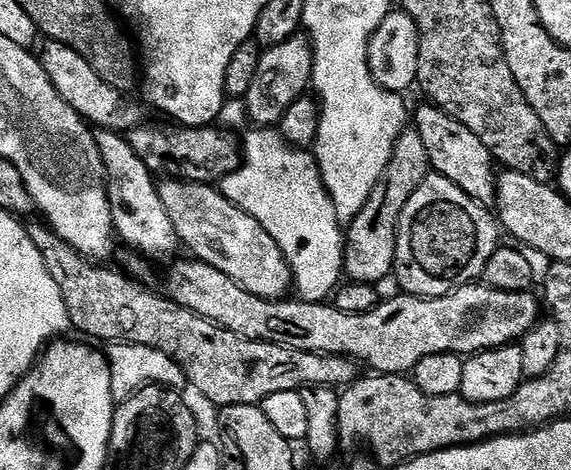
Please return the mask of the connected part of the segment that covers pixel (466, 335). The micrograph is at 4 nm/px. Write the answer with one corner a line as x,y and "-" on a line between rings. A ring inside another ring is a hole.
196,259
178,260
169,273
168,296
176,304
182,305
192,313
197,313
211,323
230,329
235,335
246,337
252,341
266,341
272,345
282,345
295,351
324,353
331,356
350,358
362,366
370,365
370,370
382,373
408,374
419,363
419,359
427,359
427,355
443,355
455,353
472,355
485,353
488,349
500,349
503,345
512,345
526,337
538,321
542,320
543,305
532,296
532,292
508,293
492,289
484,283
474,283
459,287
454,293
442,297
410,297
400,295
382,300
371,311
363,315
347,315
339,311
336,304
319,301
303,301
300,299
278,299
268,301
262,297
251,295
235,279
223,275
214,265
208,265

